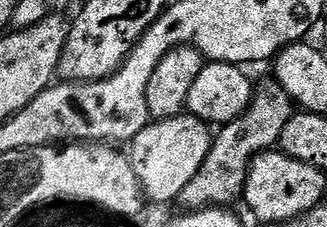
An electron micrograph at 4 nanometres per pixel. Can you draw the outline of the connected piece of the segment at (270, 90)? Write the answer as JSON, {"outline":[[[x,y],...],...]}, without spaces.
{"outline":[[[268,78],[265,84],[257,83],[245,112],[236,120],[225,123],[219,129],[220,133],[215,133],[210,154],[206,162],[202,162],[202,170],[198,170],[198,174],[190,178],[186,190],[180,192],[179,205],[186,210],[235,205],[235,200],[239,201],[244,195],[248,168],[253,158],[279,145],[282,129],[293,114],[294,105],[281,84],[272,78]]]}

